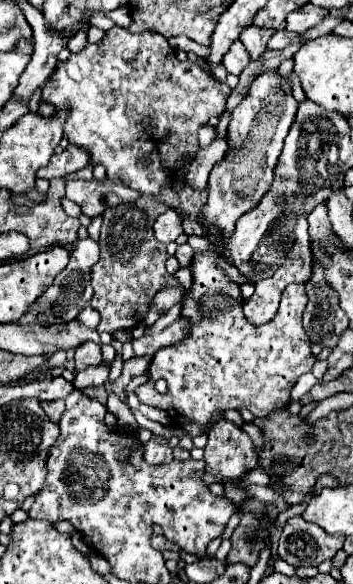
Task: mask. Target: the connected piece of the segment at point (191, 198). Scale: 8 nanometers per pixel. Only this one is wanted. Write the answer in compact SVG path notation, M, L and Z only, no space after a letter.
M112 26L106 30L100 44L88 44L82 52L74 54L74 60L58 62L46 88L42 88L42 100L52 104L58 112L68 112L64 134L72 144L86 148L96 164L106 166L108 180L120 180L124 186L142 194L152 194L178 214L202 222L200 210L206 202L206 192L194 192L190 186L184 186L176 194L172 188L172 174L178 172L192 154L196 154L198 129L207 124L210 117L218 117L224 112L230 92L228 84L204 74L198 64L190 60L178 62L176 52L162 34L130 34L126 28Z

